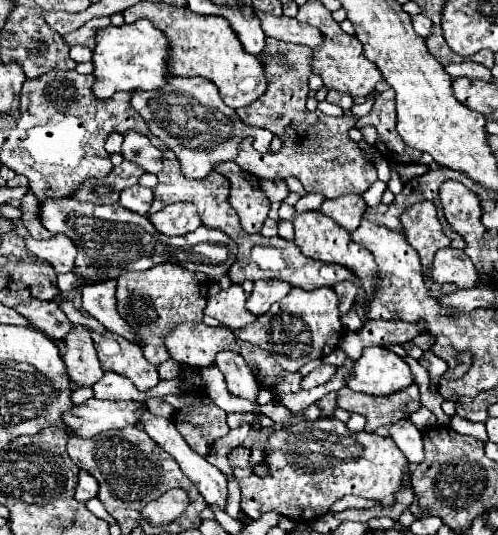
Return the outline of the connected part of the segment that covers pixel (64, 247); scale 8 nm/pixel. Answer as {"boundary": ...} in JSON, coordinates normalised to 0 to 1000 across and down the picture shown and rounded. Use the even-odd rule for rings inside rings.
{"boundary":[[[34,415],[34,434],[38,434],[38,441],[54,445],[58,471],[70,482],[94,486],[98,493],[106,493],[106,501],[118,512],[143,508],[151,501],[155,460],[151,460],[151,452],[135,437],[110,437],[98,449],[66,449],[62,441],[54,441],[54,430],[50,430],[50,422],[42,422],[42,415]]]}

